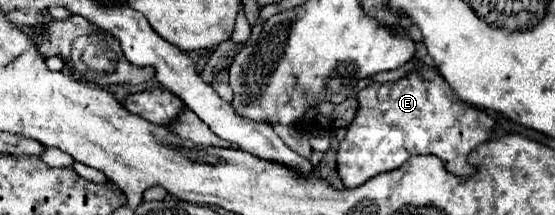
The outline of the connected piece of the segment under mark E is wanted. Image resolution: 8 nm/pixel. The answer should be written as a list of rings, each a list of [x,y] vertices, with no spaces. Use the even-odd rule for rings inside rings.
[[[433,66],[413,70],[397,82],[369,84],[357,96],[357,116],[337,150],[337,172],[345,188],[361,186],[381,172],[395,170],[417,154],[437,156],[455,176],[473,176],[475,170],[467,164],[467,156],[491,138],[495,126],[485,110],[465,104]]]

